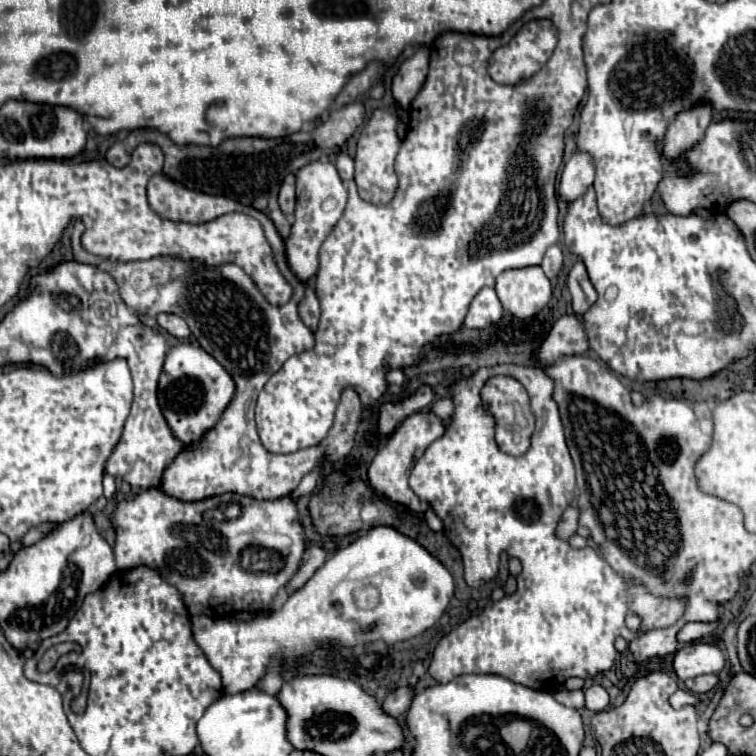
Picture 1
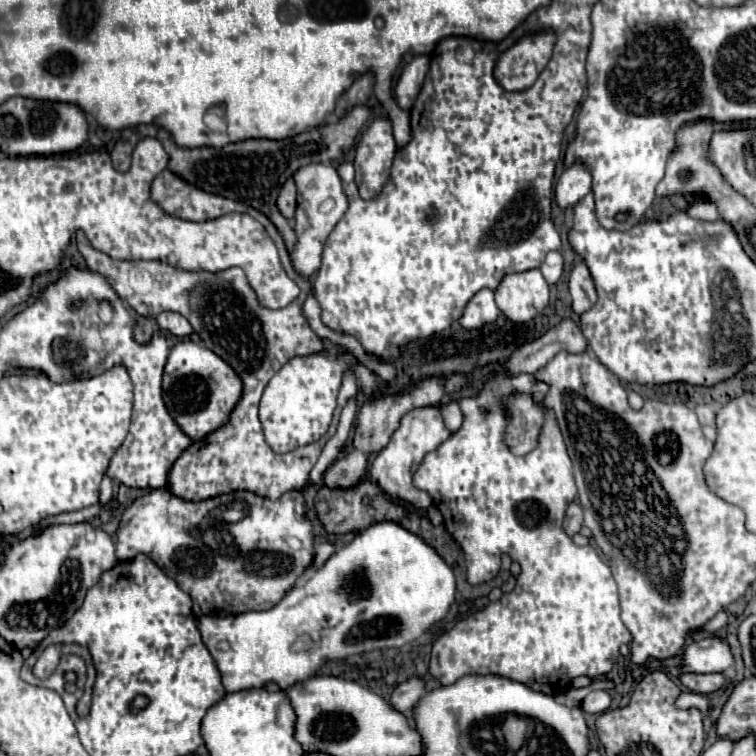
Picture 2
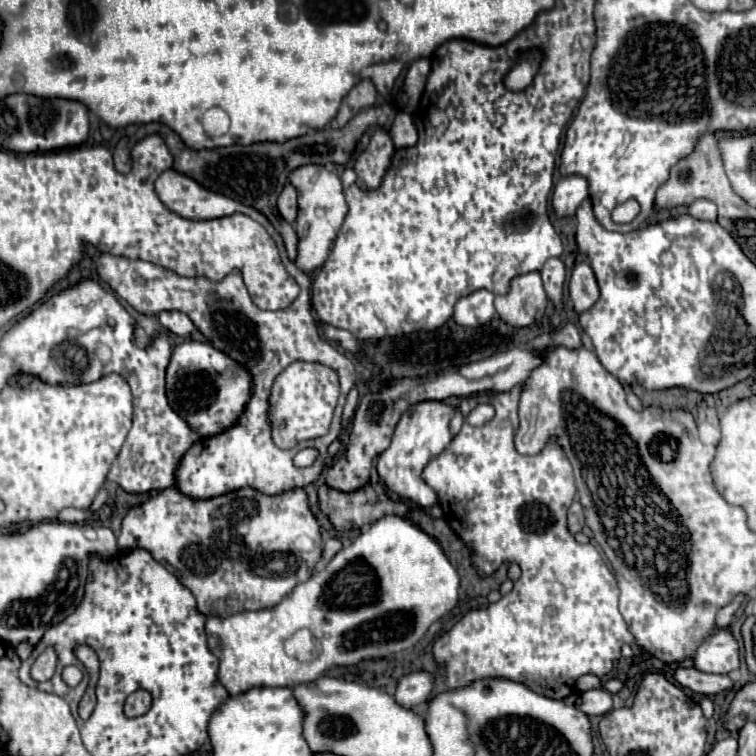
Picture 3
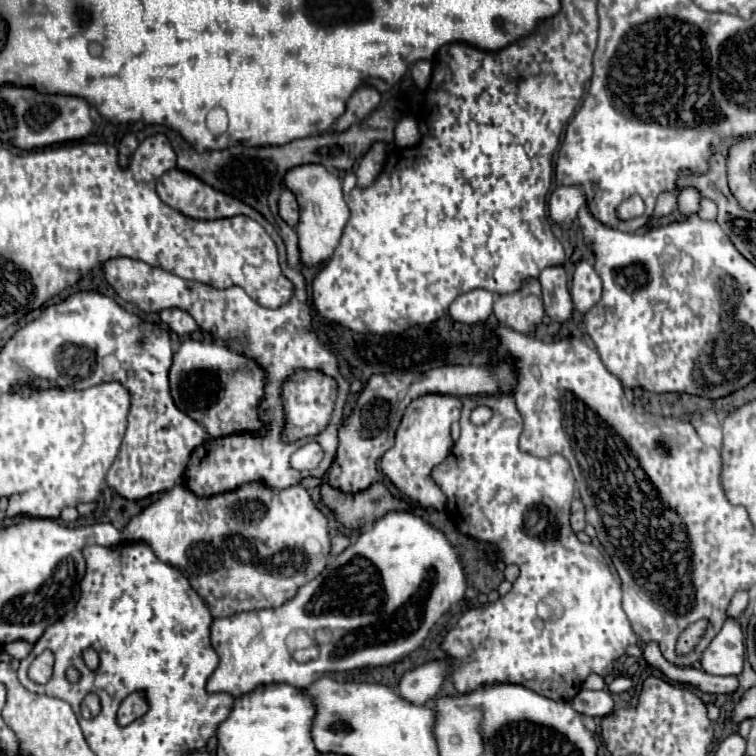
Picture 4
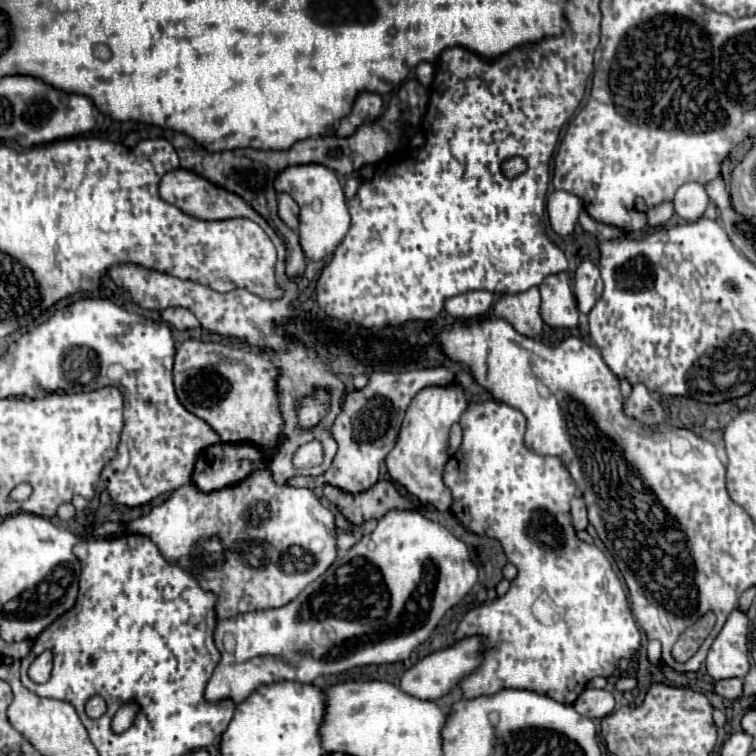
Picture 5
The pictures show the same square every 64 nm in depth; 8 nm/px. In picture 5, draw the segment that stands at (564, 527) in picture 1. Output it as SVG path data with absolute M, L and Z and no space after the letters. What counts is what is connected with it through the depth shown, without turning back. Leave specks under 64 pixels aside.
M582 498L572 500L572 526L574 530L586 530L588 518L586 518L586 506Z

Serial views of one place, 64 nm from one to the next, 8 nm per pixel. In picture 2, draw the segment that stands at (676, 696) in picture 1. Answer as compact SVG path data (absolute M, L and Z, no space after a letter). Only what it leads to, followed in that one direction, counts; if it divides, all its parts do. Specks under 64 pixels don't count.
M682 692L676 698L676 708L698 708L700 712L706 714L708 700L702 694L696 694L696 692Z

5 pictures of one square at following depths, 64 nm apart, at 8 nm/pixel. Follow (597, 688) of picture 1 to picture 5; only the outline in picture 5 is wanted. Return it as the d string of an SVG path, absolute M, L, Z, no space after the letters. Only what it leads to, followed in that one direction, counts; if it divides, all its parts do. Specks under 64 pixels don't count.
M586 688L574 702L578 714L588 718L604 718L614 710L614 696L608 690Z

